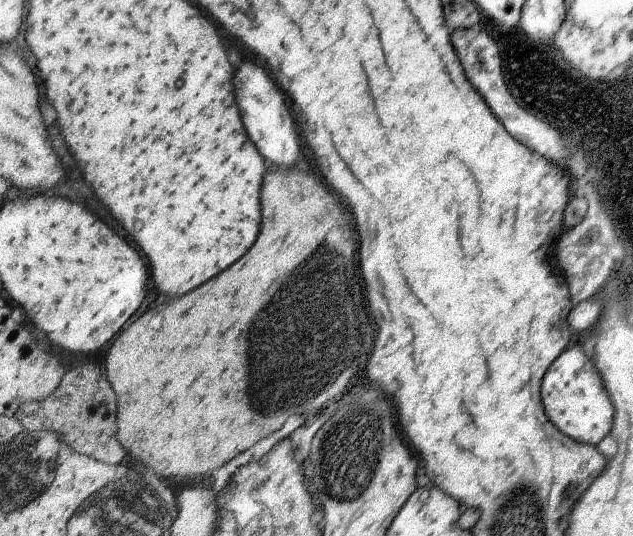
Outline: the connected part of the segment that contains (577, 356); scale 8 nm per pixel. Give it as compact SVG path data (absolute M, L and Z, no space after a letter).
M581 347L561 353L561 361L549 369L549 377L545 377L545 409L549 409L553 425L557 425L557 429L565 429L565 433L569 433L569 437L577 437L577 441L597 445L611 431L615 409L597 369L593 379L593 363Z

